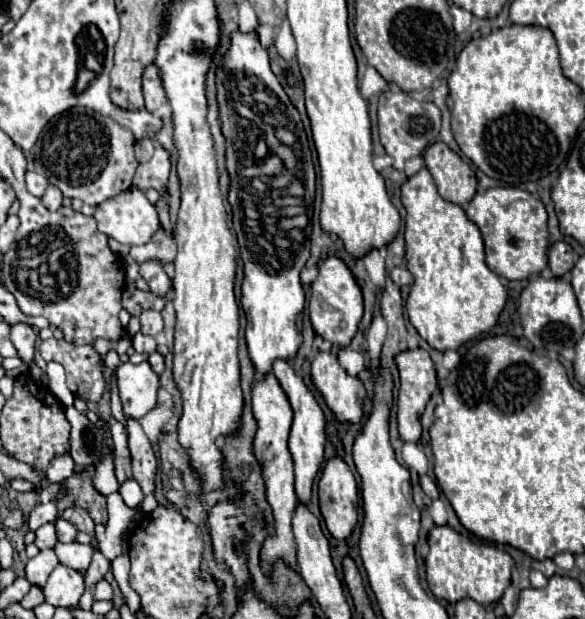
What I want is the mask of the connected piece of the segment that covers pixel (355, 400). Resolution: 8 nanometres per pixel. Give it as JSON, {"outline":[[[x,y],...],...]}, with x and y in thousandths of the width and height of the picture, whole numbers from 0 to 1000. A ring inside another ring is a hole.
{"outline":[[[549,567],[532,590],[532,616],[586,687],[603,687],[621,677],[624,625],[610,609],[593,606],[569,567]]]}

